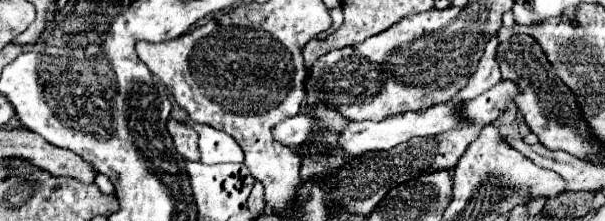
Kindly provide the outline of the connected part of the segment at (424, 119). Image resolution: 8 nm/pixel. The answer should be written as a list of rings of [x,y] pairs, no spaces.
[[[447,101],[433,105],[423,111],[407,111],[401,115],[391,115],[383,121],[361,121],[361,123],[349,123],[341,133],[337,133],[337,147],[343,149],[347,155],[361,155],[365,151],[387,151],[399,143],[407,143],[411,137],[429,137],[435,133],[449,131],[457,125],[457,113],[455,113],[457,101]]]

